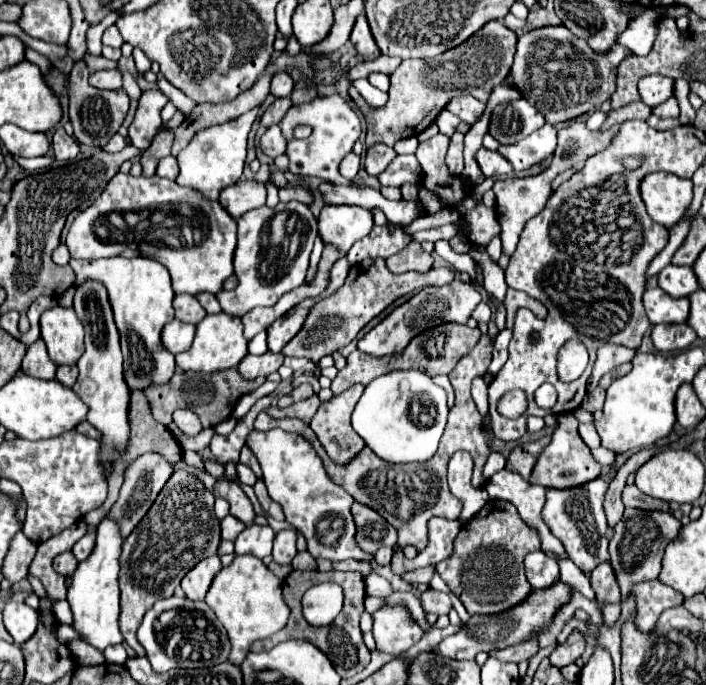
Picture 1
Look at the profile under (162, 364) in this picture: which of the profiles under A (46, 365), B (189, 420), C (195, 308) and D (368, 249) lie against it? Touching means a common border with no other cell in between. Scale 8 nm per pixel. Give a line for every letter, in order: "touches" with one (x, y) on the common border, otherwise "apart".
A: apart
B: apart
C: touches (172, 306)
D: apart

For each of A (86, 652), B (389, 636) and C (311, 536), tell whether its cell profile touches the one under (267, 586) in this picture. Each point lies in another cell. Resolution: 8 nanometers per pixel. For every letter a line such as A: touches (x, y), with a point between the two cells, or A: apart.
A: apart
B: apart
C: apart

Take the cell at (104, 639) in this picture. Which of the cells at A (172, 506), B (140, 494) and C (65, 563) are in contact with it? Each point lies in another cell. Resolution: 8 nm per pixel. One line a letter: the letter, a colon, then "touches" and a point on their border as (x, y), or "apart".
A: touches (120, 592)
B: touches (118, 524)
C: touches (75, 569)

